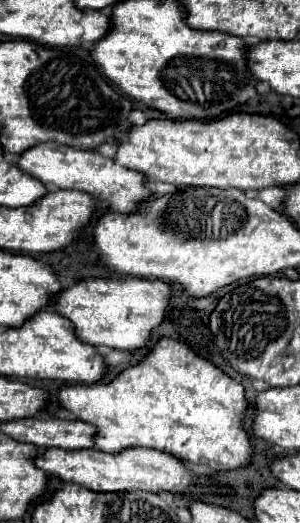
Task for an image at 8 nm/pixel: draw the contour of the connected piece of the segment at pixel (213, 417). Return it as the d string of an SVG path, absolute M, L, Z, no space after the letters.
M159 338L147 350L147 354L137 360L137 364L121 370L111 382L61 386L57 392L57 400L65 410L73 412L77 420L89 422L97 428L93 440L97 450L103 452L117 454L127 446L145 446L163 450L187 464L205 464L211 470L219 472L245 466L253 450L247 432L243 430L243 412L247 408L243 386L175 338Z

